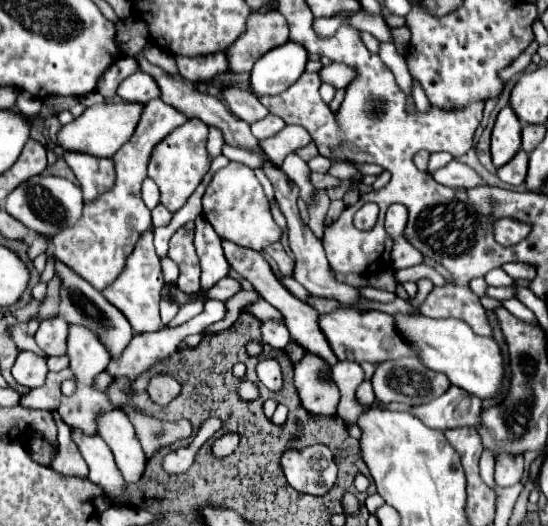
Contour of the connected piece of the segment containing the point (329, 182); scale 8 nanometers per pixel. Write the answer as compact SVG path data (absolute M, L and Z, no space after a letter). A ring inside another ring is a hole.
M310 172L310 182L314 188L330 188L330 186L336 186L340 180L338 178L332 178L328 174L318 174L318 172Z

